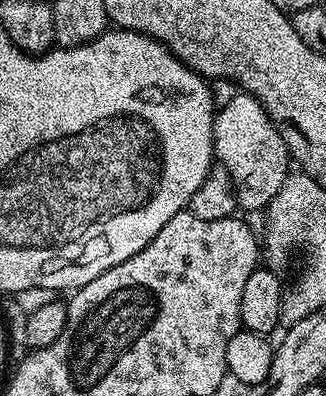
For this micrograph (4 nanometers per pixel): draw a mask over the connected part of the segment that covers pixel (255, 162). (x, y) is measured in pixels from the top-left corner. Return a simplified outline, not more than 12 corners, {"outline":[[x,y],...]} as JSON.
{"outline":[[244,91],[216,110],[213,156],[241,209],[268,210],[291,172]]}

